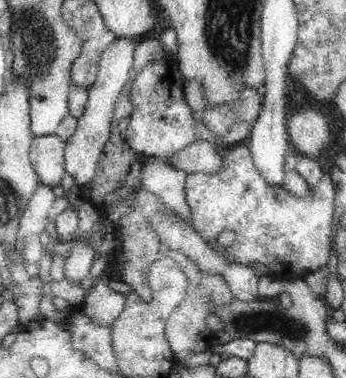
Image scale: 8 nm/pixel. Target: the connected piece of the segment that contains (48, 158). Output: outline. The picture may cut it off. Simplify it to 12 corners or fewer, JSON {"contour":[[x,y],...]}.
{"contour":[[34,137],[30,161],[42,185],[58,187],[66,173],[66,141]]}

